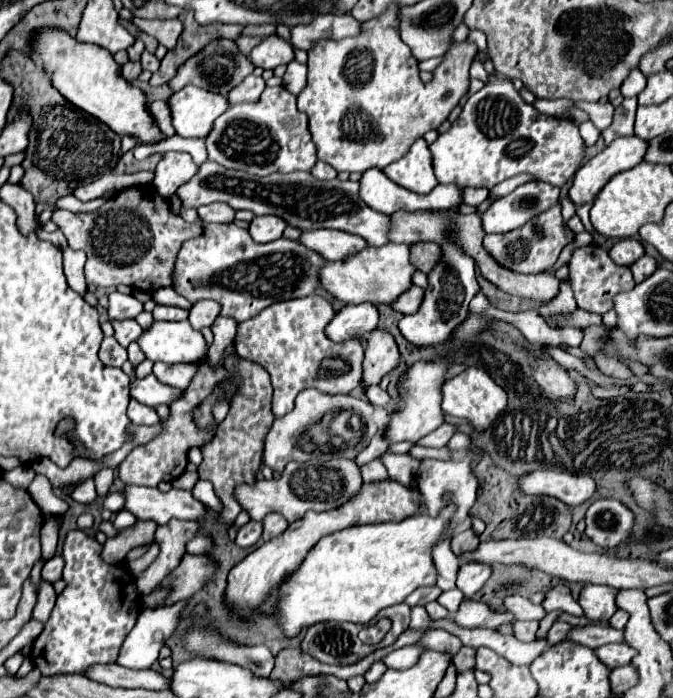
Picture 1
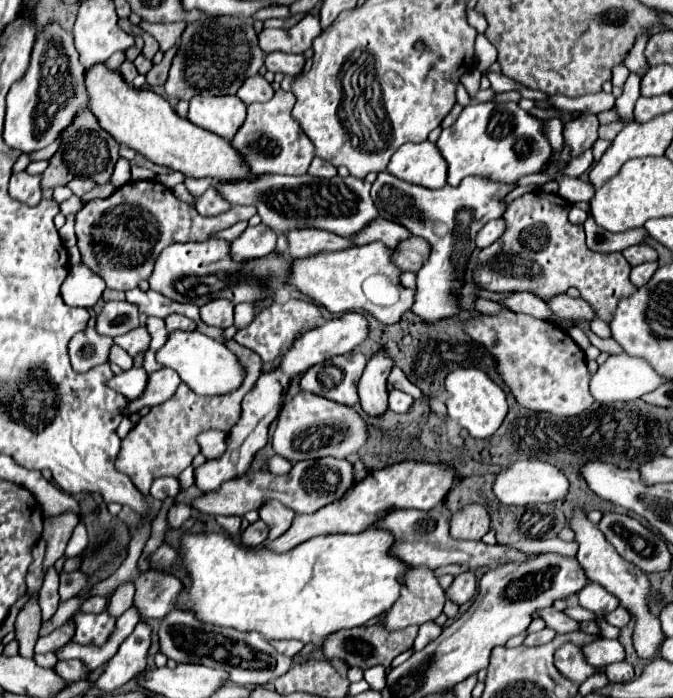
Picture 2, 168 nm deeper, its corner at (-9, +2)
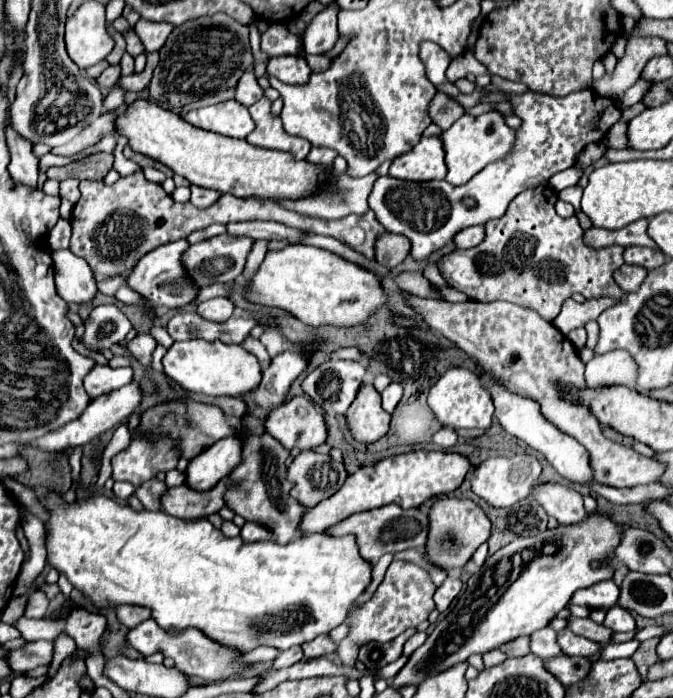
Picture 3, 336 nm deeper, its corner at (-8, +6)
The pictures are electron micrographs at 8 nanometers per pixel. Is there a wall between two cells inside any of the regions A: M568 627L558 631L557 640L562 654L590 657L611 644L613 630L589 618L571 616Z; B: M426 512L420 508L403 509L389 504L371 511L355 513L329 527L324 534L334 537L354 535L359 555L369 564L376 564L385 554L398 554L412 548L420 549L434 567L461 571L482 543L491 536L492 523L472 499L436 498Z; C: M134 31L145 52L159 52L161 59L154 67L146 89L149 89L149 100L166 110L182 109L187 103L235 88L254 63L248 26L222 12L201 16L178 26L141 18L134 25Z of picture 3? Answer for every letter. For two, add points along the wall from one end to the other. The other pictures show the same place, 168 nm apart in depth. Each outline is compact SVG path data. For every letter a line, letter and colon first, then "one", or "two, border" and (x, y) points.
A: two, border (567, 628), (581, 636), (595, 640), (602, 647)
B: two, border (426, 512), (427, 532), (423, 550)
C: two, border (174, 26), (166, 39), (159, 51)

